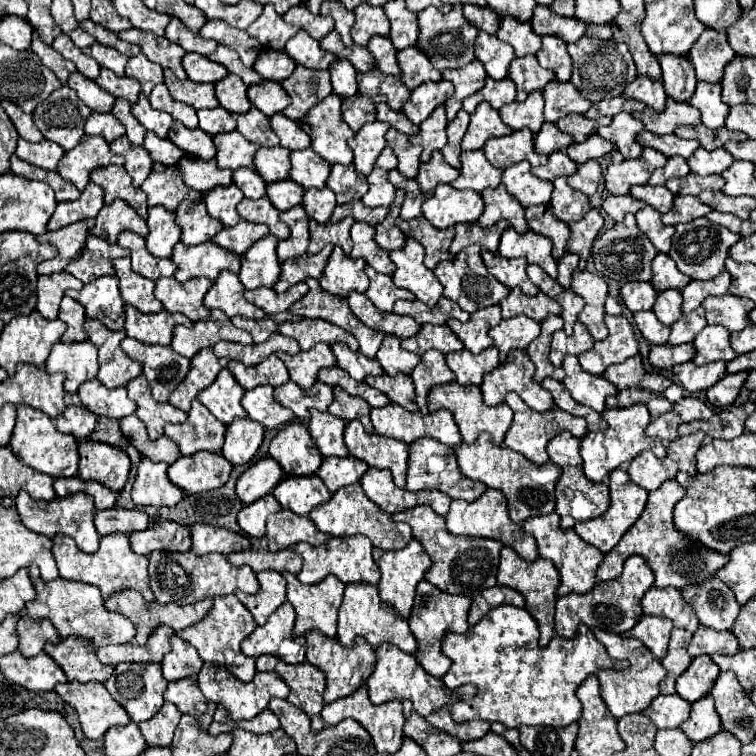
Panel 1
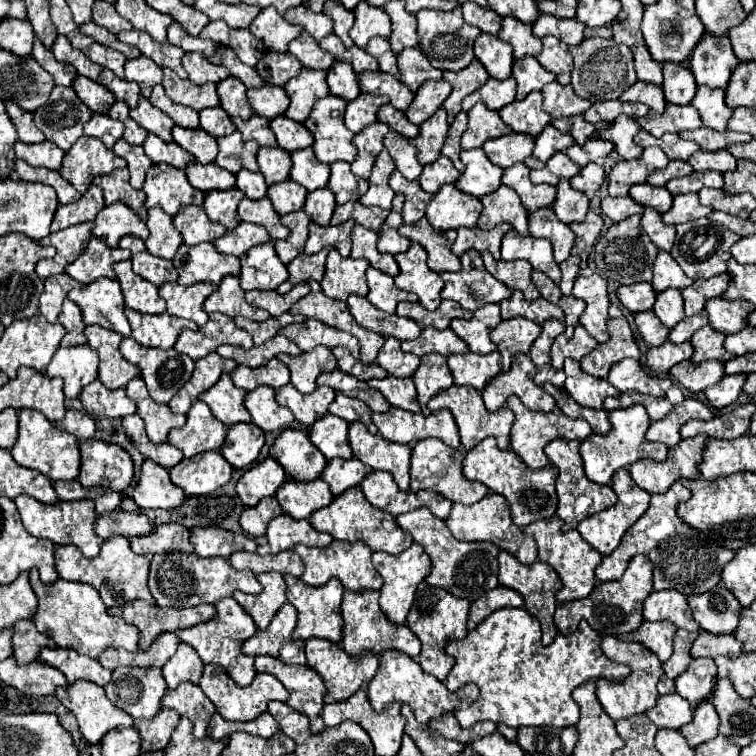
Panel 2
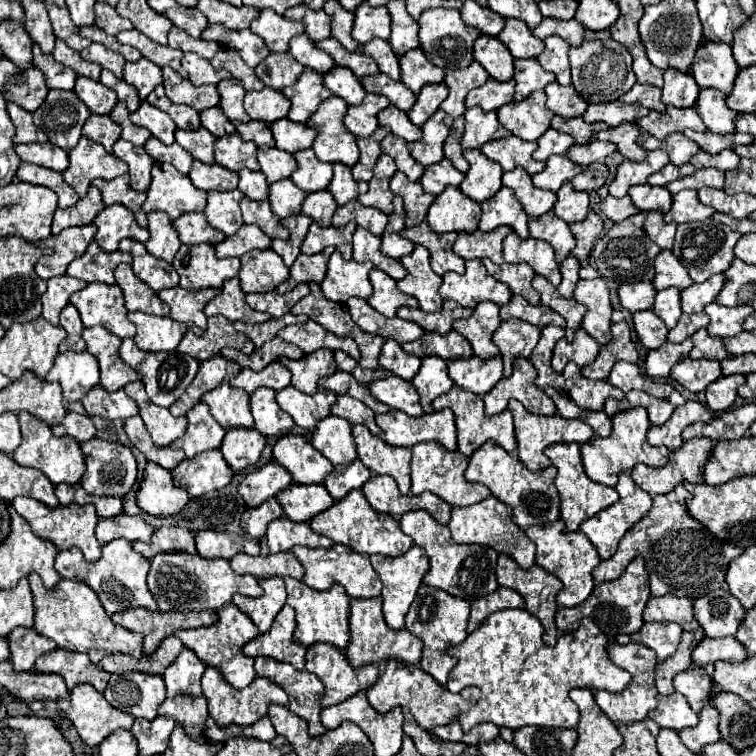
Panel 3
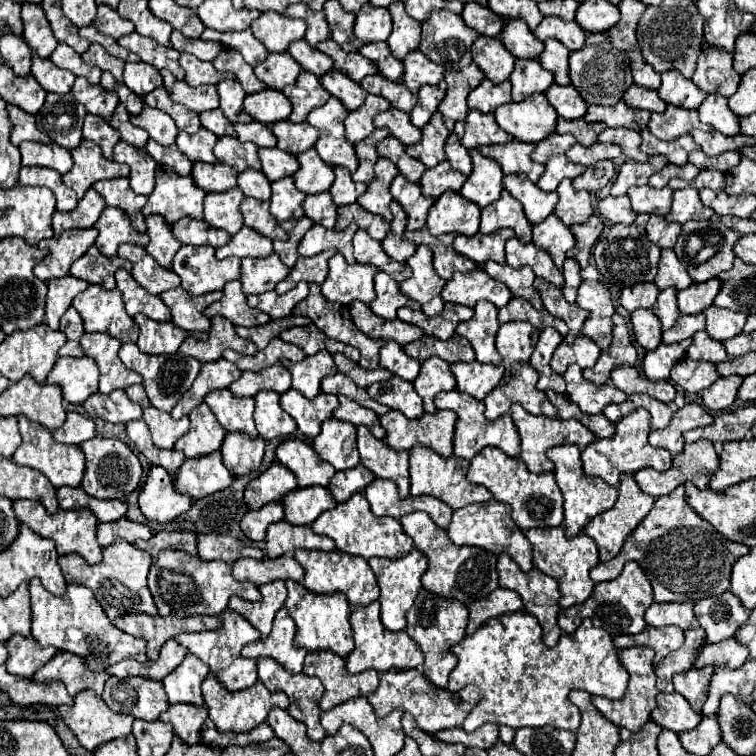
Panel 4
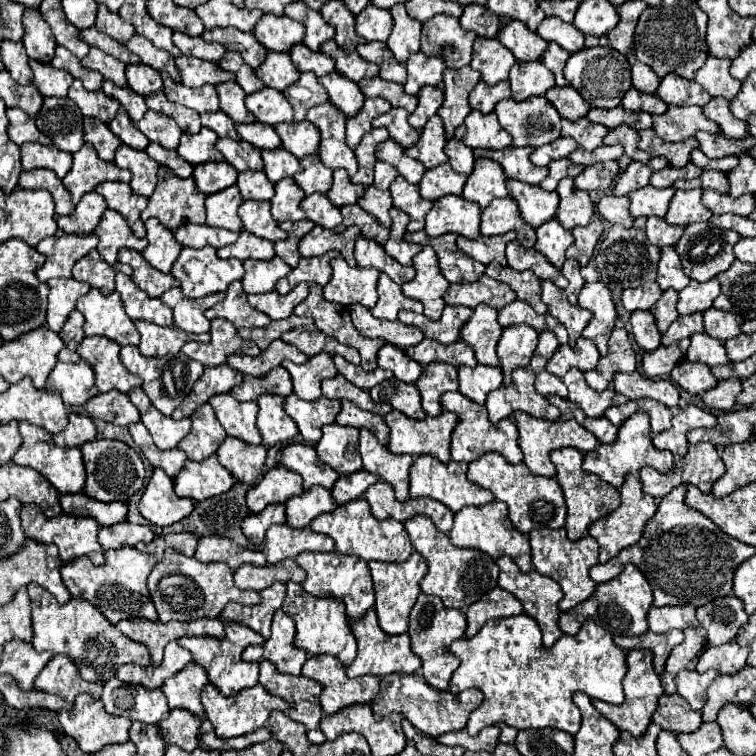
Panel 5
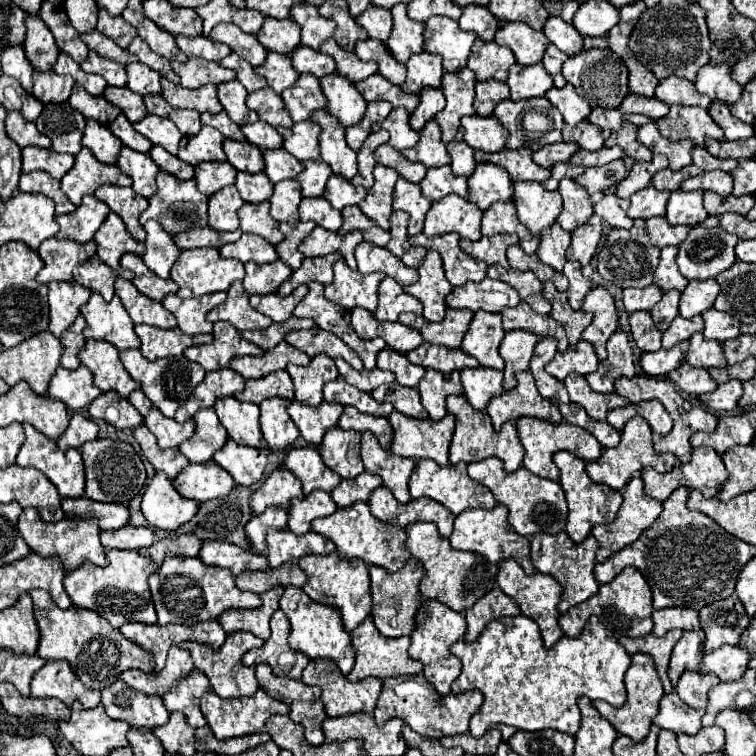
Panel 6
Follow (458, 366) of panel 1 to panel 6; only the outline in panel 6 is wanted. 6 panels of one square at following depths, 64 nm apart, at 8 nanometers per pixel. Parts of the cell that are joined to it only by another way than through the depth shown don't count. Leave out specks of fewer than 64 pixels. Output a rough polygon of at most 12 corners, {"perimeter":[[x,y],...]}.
{"perimeter":[[468,368],[464,396],[476,410],[504,392],[502,372]]}

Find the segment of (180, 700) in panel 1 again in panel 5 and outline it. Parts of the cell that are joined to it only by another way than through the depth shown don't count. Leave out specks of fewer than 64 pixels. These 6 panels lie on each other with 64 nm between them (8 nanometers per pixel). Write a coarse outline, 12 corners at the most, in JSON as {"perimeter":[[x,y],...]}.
{"perimeter":[[172,710],[158,724],[166,746],[198,748],[198,728],[190,712]]}

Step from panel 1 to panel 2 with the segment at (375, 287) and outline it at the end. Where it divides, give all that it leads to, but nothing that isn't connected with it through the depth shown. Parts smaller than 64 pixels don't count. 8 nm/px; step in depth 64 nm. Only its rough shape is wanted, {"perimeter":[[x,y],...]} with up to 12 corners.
{"perimeter":[[368,268],[368,300],[394,314],[400,302],[418,302],[394,278]]}

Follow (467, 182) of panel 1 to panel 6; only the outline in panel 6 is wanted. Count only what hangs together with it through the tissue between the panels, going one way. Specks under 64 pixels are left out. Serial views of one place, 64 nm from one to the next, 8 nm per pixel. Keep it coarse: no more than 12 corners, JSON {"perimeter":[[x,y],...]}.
{"perimeter":[[478,164],[468,178],[468,200],[488,210],[512,200],[514,184],[504,168]]}

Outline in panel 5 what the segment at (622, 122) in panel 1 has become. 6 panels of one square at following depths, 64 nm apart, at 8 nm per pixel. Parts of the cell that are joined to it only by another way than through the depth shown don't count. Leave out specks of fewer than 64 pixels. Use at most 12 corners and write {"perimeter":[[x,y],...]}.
{"perimeter":[[632,126],[612,128],[604,144],[620,144],[630,160],[648,162]]}

